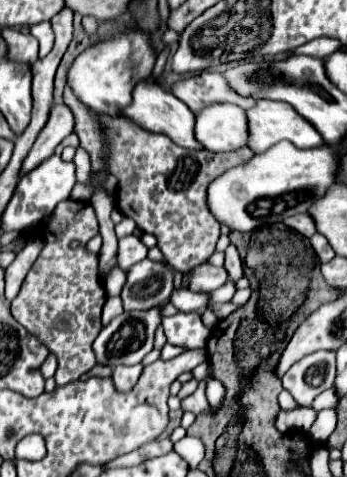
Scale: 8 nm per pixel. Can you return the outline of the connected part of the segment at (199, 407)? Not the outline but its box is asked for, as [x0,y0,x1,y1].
[183,367,213,413]

